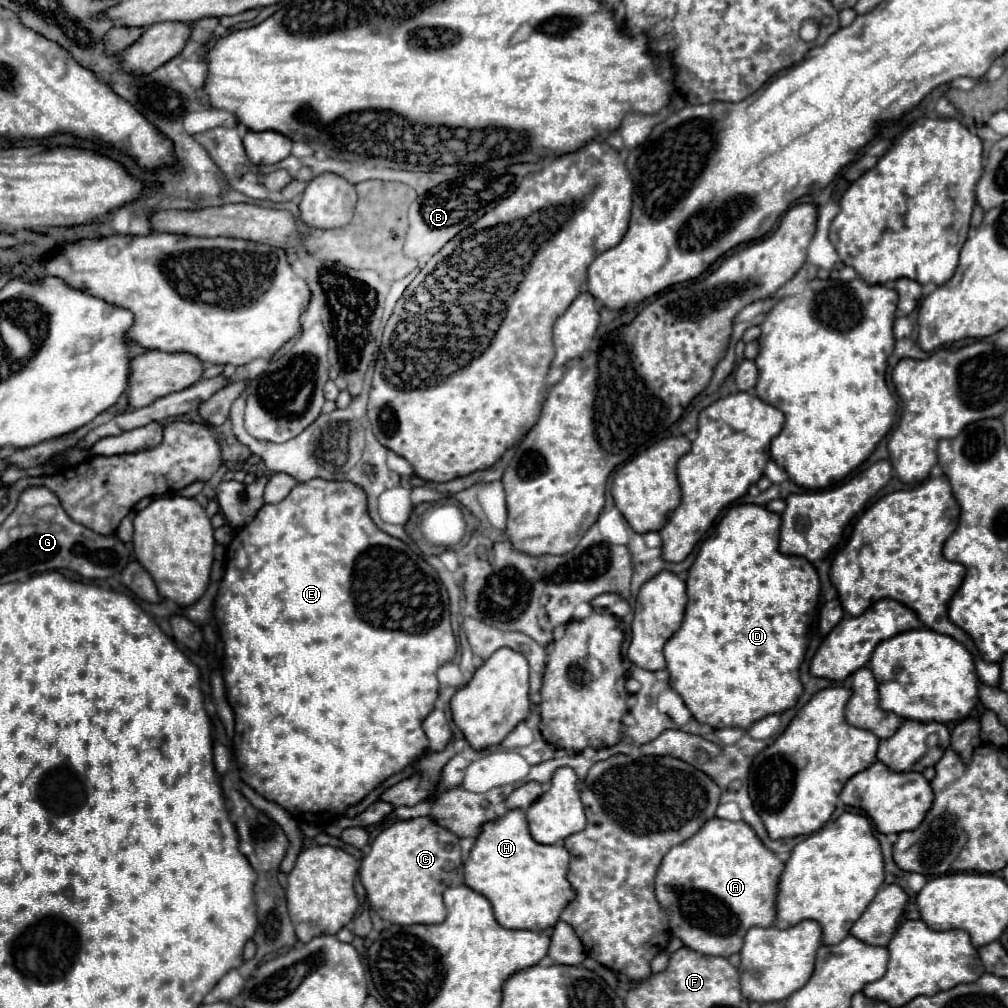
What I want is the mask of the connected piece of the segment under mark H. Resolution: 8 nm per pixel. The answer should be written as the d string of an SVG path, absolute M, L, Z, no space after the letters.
M509 810L505 816L485 824L465 860L465 884L491 902L493 914L503 928L519 930L547 930L557 924L563 908L575 898L567 872L567 848L535 842L523 810Z

